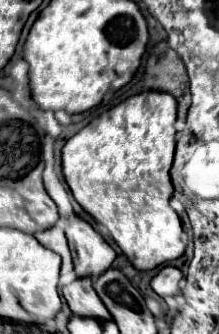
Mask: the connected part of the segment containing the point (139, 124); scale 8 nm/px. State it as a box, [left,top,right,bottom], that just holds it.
[62,91,186,271]

